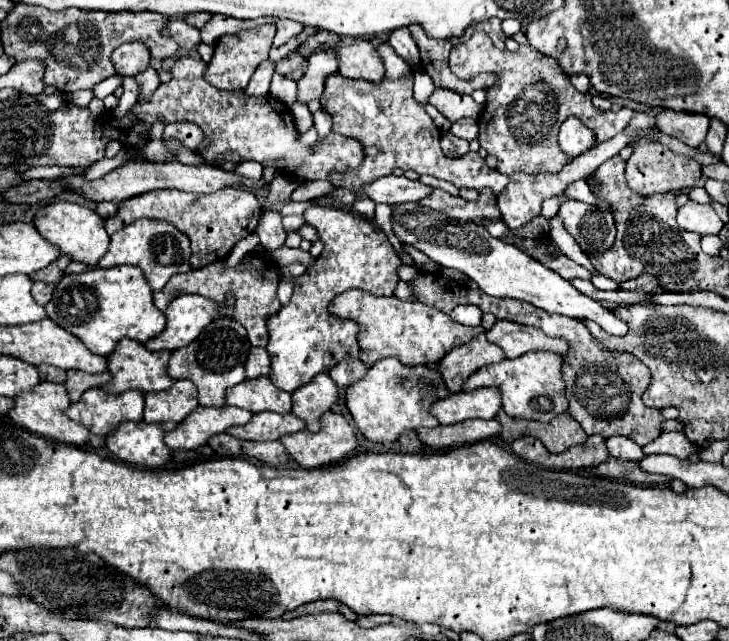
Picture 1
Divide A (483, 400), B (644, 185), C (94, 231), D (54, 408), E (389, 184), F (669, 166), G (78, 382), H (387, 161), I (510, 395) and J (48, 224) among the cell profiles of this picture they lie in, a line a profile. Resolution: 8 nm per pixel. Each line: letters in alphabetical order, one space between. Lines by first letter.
A
B F
C J
D
E
G
H
I

